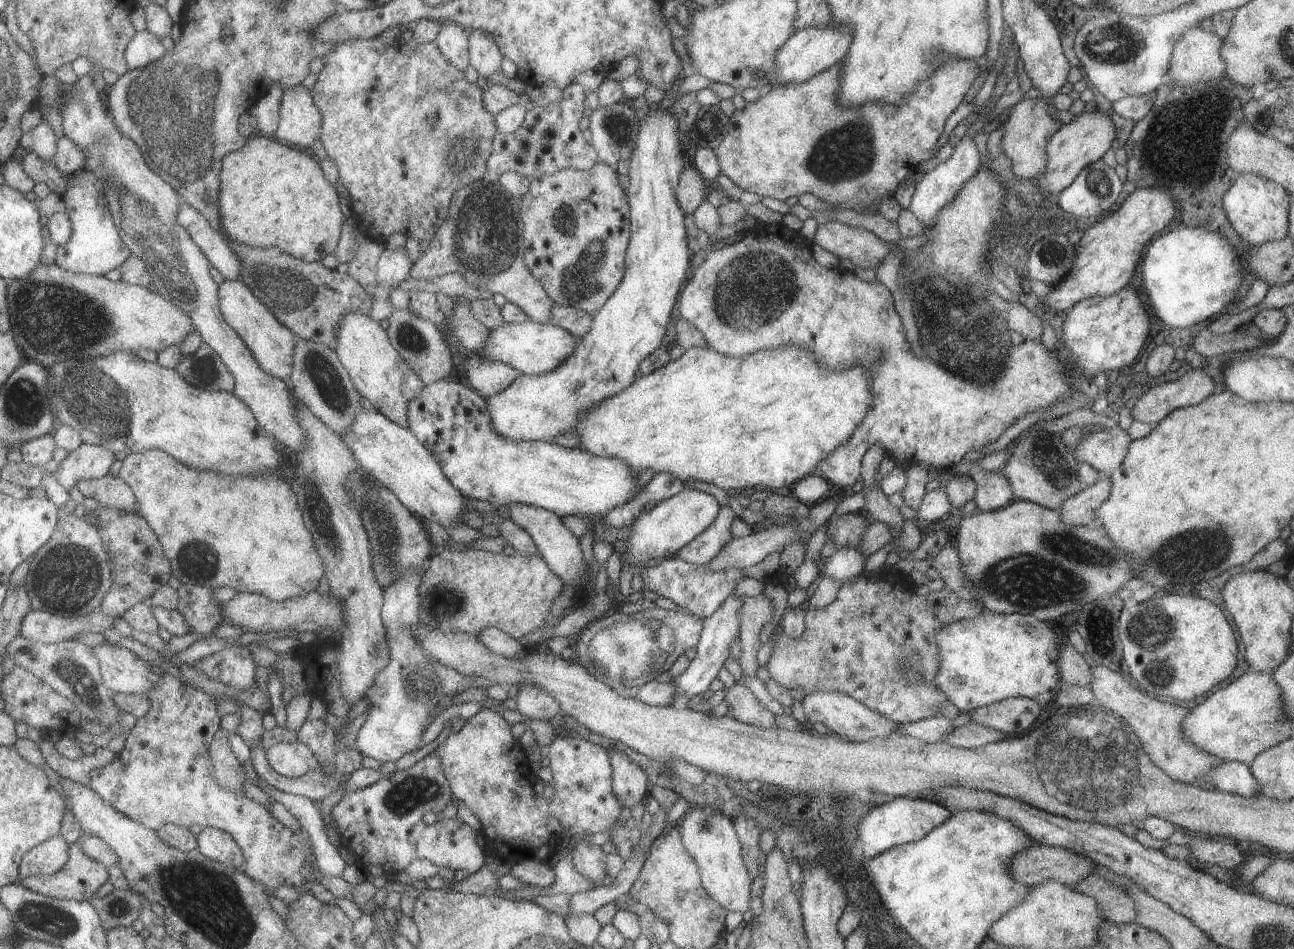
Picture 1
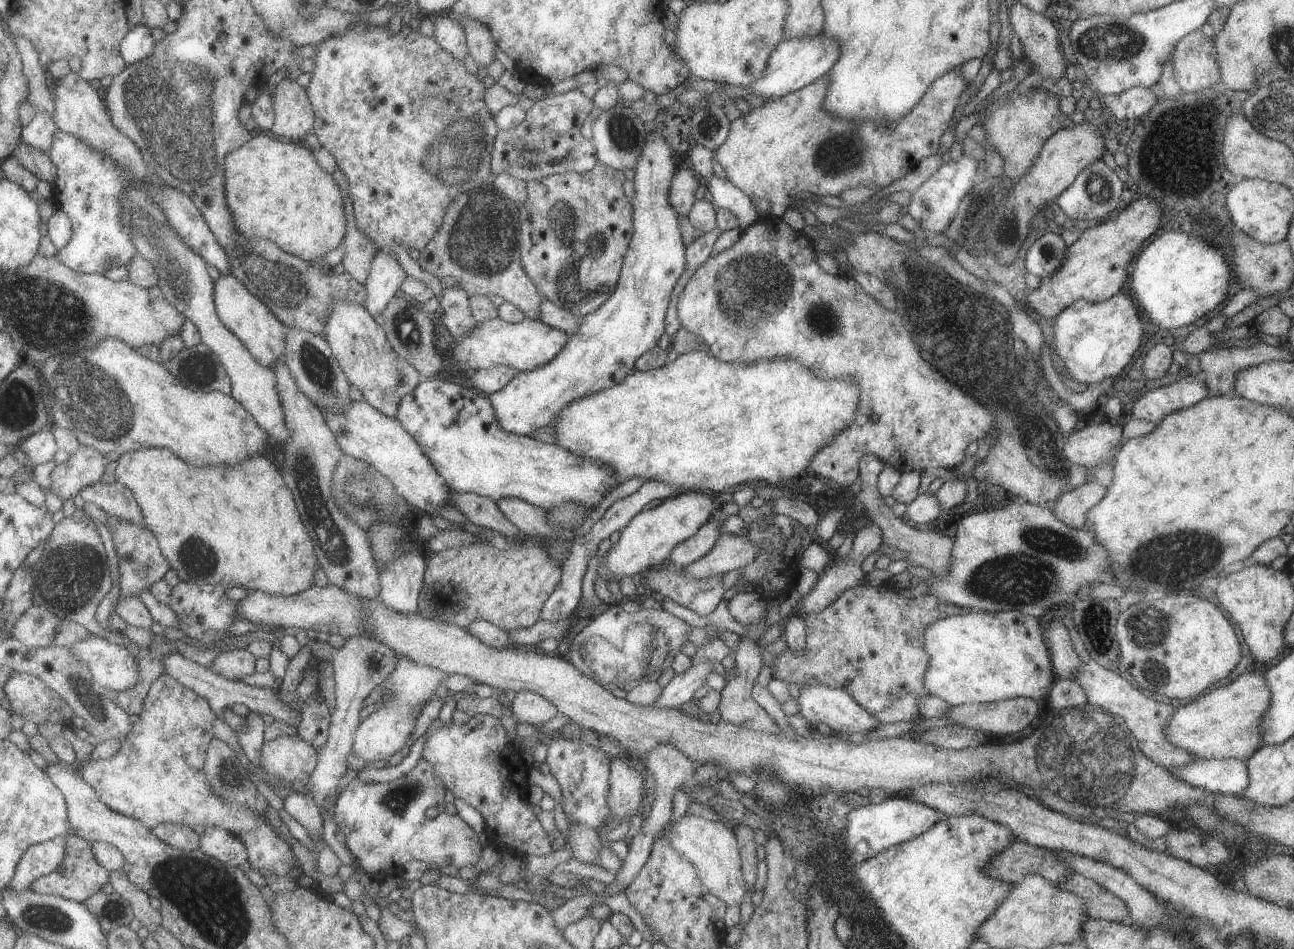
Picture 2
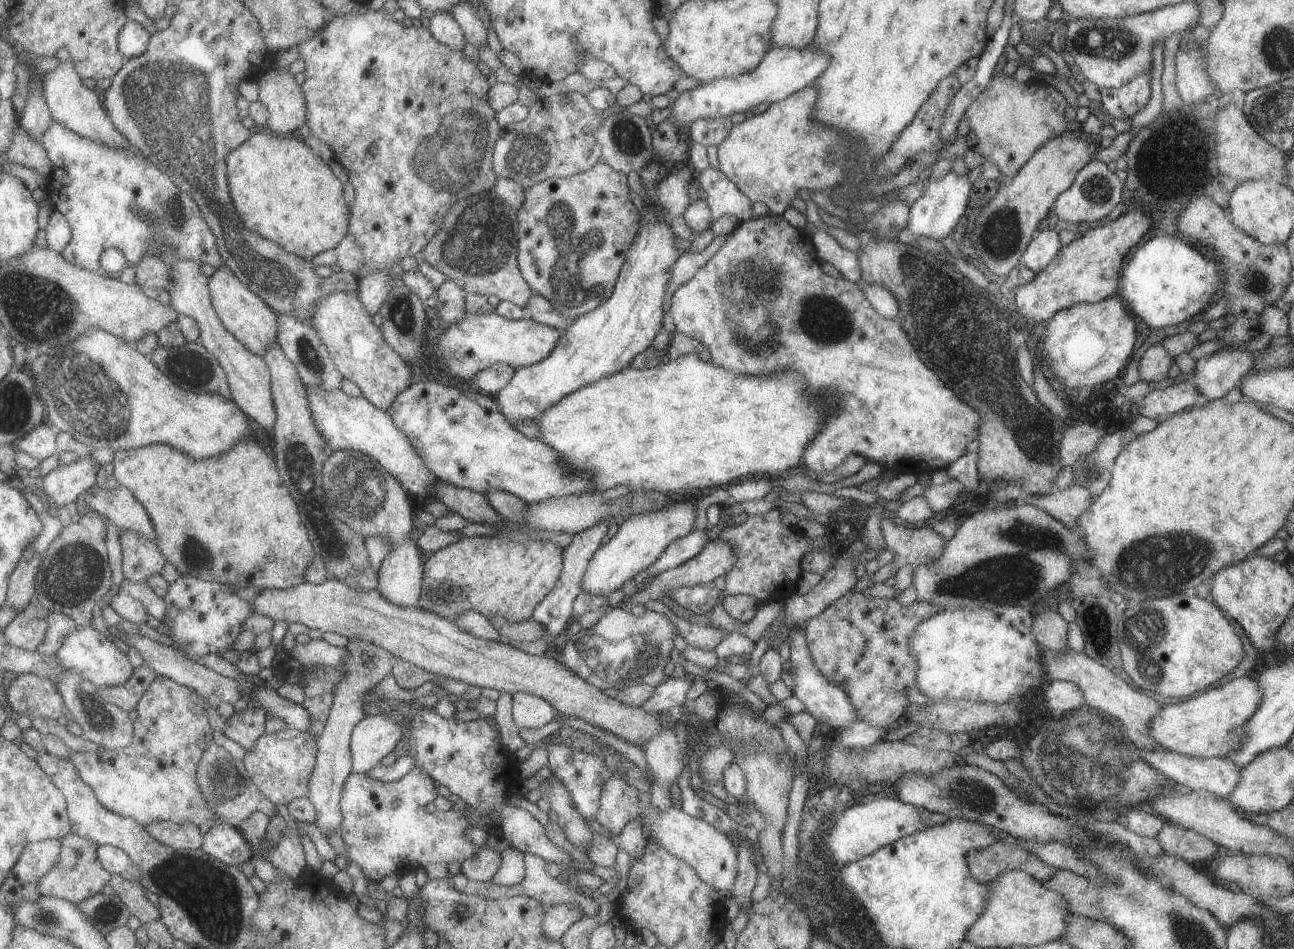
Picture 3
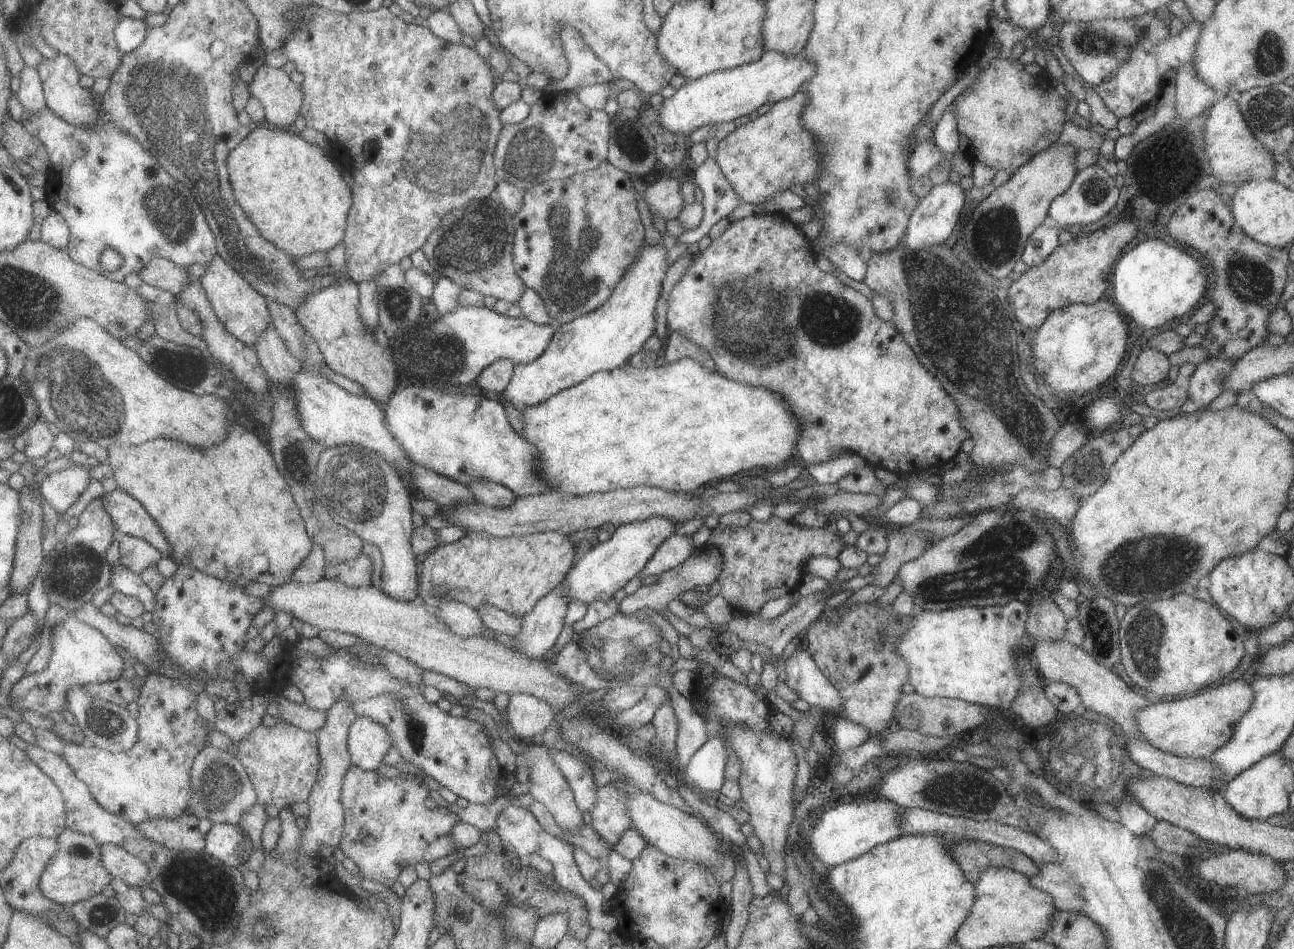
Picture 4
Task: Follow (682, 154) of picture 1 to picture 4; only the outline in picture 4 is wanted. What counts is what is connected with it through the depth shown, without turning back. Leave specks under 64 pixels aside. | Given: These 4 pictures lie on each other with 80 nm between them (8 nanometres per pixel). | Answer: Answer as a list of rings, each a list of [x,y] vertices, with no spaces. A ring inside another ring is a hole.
[[[646,242],[606,304],[573,322],[556,326],[556,332],[542,356],[533,362],[515,365],[512,379],[501,393],[501,398],[522,413],[530,406],[538,406],[550,396],[580,384],[596,372],[609,372],[629,363],[635,354],[643,350],[646,340],[655,335],[655,308],[669,270],[668,264],[665,246]]]

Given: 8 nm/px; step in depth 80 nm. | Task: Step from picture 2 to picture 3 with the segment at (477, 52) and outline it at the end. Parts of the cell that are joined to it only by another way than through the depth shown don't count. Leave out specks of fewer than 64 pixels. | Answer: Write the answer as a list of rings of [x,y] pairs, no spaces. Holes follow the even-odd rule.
[[[461,1],[450,12],[460,24],[468,43],[476,46],[478,50],[487,45],[487,24],[480,20],[477,9],[472,4]]]

